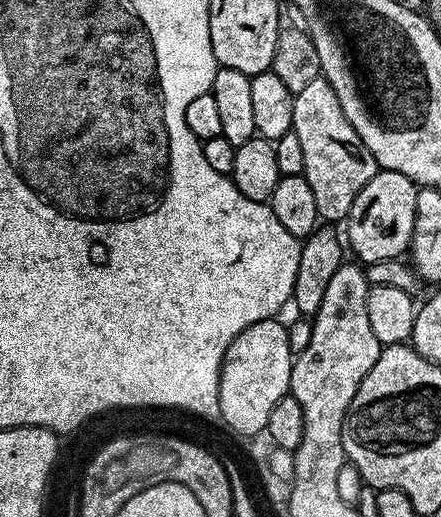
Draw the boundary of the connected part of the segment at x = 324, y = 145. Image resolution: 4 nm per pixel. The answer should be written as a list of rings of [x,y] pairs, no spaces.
[[[322,76],[313,79],[313,83],[308,83],[300,93],[295,94],[291,128],[297,135],[297,140],[301,142],[301,152],[305,155],[302,176],[307,178],[309,187],[313,187],[313,200],[317,203],[320,218],[327,223],[346,222],[353,207],[353,199],[357,199],[361,187],[365,187],[365,183],[373,179],[373,175],[379,172],[380,167],[373,159],[373,155],[369,155],[369,147],[361,143],[361,135],[353,131],[353,123],[345,119],[345,111],[341,111],[341,103],[337,103],[337,91],[333,91],[333,87]]]

